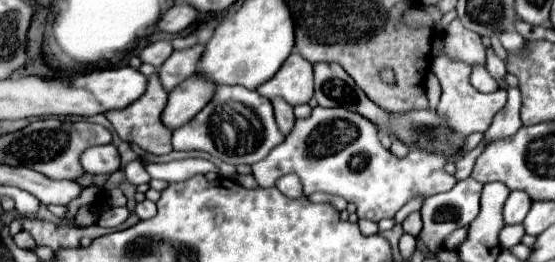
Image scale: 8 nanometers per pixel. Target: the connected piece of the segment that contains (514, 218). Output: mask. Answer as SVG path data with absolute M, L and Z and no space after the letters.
M511 191L509 199L505 201L505 207L503 207L505 225L523 223L529 207L531 207L531 199L527 199L527 195L523 195L523 191Z

